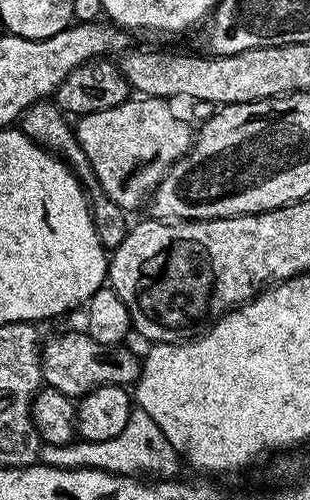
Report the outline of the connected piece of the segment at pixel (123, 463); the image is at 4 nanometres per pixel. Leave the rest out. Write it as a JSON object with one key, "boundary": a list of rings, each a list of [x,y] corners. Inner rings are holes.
{"boundary":[[[137,406],[133,407],[126,428],[118,436],[104,441],[76,440],[66,445],[42,444],[38,460],[41,465],[62,467],[64,470],[104,470],[129,476],[142,474],[142,471],[159,472],[157,475],[162,478],[175,477],[175,473],[182,467],[182,459],[165,433],[148,412]]]}

